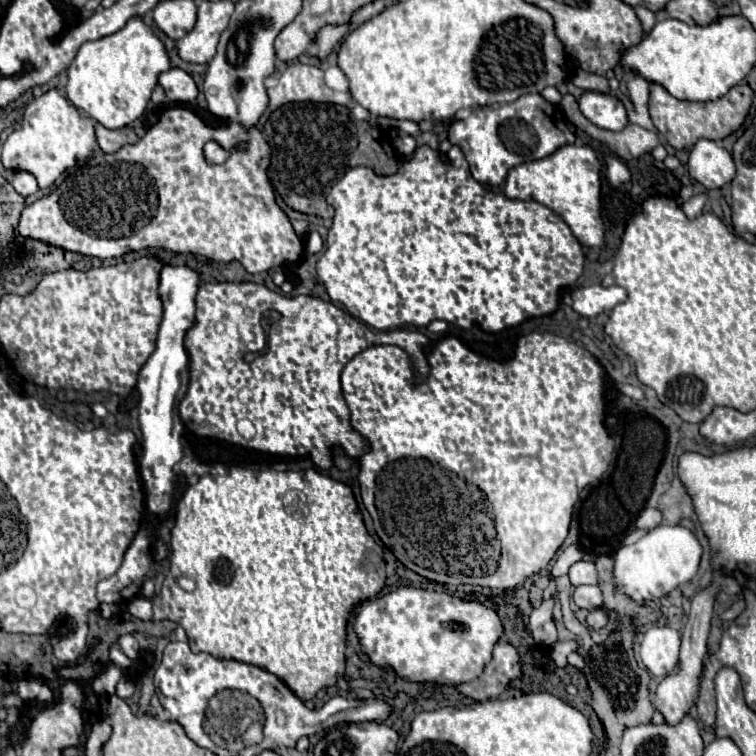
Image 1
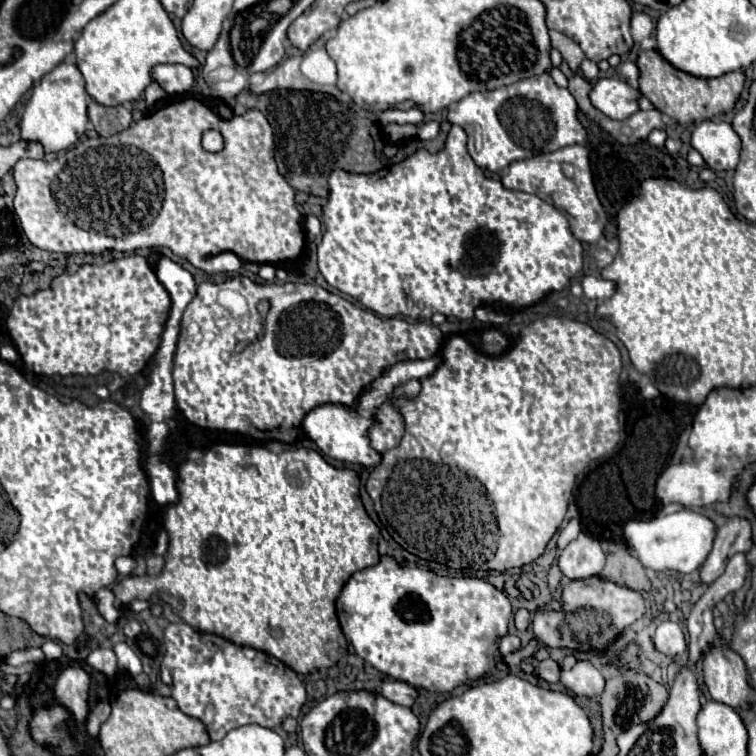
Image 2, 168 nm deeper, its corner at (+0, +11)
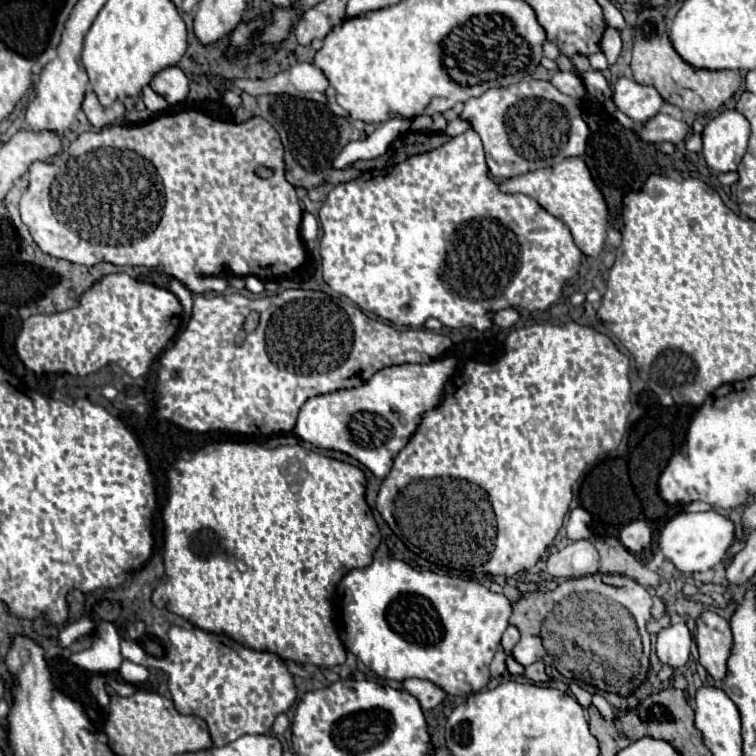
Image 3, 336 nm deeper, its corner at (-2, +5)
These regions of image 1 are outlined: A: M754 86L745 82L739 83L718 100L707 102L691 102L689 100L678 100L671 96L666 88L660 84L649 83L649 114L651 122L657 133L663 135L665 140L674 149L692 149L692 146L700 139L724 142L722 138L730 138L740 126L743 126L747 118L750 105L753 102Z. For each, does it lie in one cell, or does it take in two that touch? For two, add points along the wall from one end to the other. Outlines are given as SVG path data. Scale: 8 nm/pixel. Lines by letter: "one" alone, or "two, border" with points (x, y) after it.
A: one

